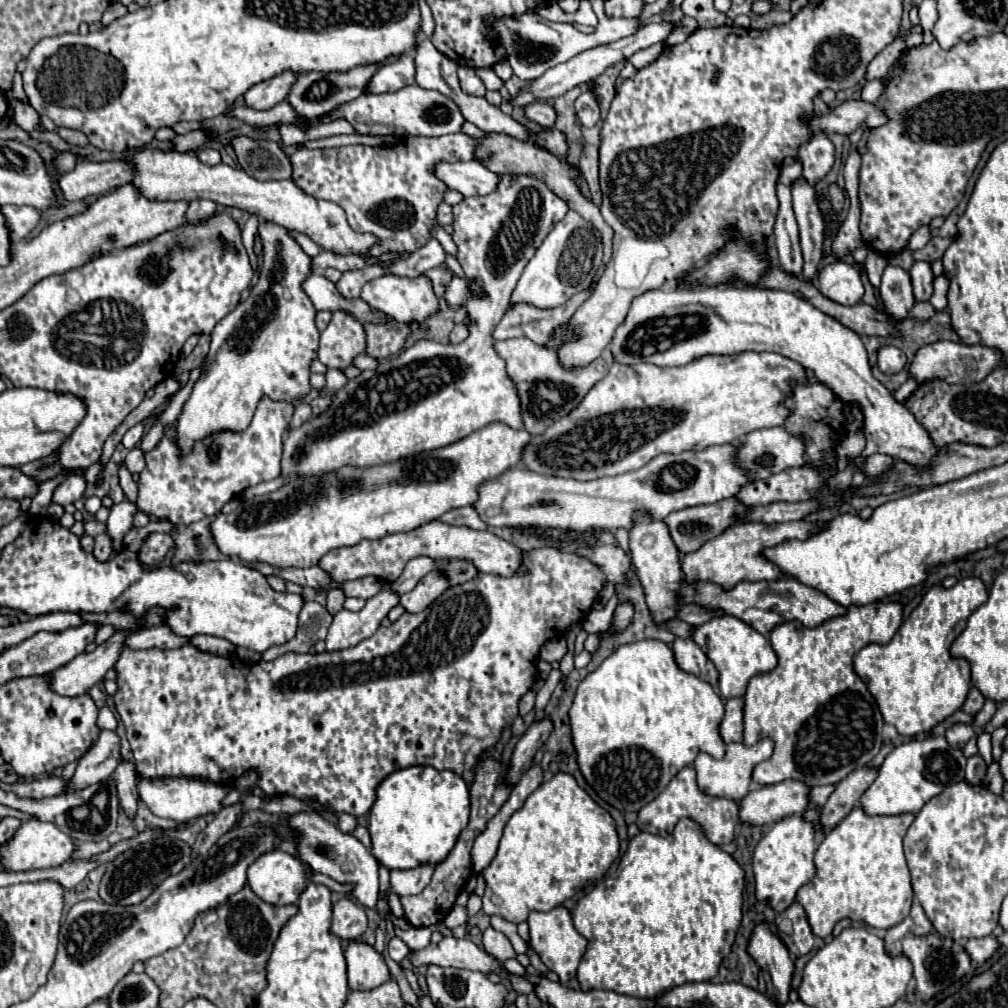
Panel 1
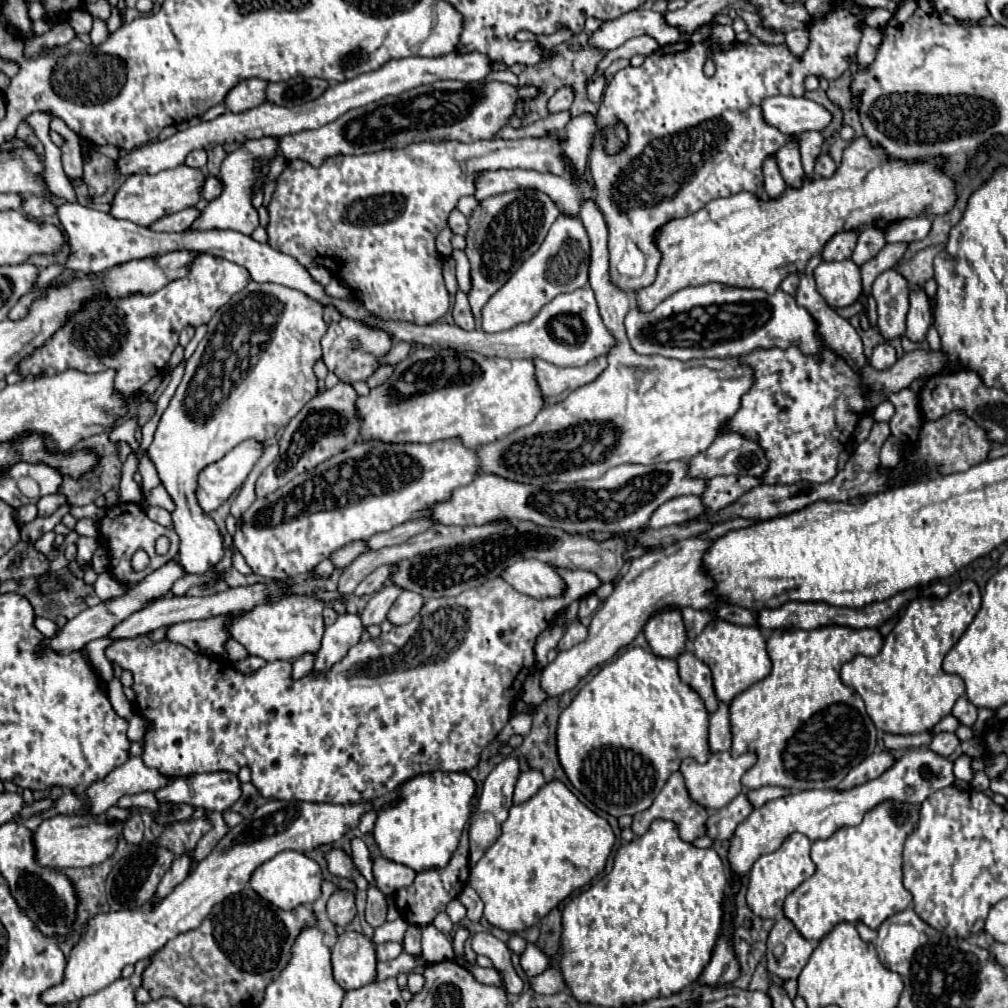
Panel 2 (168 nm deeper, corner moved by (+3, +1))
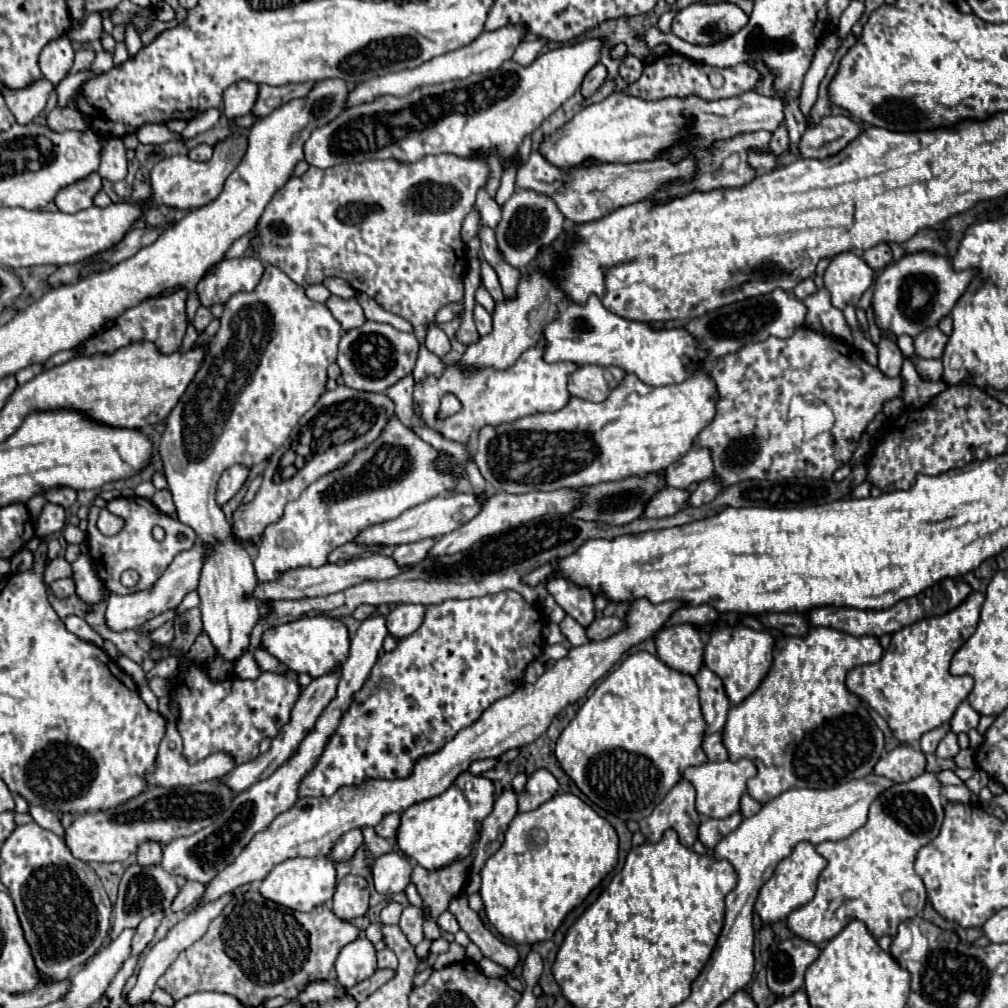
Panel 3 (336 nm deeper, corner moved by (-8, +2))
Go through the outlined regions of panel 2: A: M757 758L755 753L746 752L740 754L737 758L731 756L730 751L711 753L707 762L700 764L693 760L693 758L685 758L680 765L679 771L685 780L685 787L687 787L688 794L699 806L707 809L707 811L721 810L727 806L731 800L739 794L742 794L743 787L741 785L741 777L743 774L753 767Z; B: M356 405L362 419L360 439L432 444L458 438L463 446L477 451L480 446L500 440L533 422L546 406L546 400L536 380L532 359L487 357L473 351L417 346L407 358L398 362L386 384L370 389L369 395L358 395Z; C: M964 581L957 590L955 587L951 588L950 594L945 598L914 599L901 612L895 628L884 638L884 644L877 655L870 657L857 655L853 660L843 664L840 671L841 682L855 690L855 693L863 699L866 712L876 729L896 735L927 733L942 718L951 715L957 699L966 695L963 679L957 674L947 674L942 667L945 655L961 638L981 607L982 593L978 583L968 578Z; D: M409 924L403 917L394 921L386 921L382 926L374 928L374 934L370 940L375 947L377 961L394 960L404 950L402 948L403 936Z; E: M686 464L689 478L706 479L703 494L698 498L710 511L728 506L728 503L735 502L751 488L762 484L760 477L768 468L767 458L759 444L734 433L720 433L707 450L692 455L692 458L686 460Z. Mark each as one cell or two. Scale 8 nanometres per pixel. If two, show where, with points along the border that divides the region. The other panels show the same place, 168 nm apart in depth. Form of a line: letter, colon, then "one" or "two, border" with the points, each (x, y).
A: one
B: one
C: one
D: two, border (401, 944), (397, 941), (385, 941), (376, 945)
E: two, border (759, 478), (736, 473), (715, 475), (706, 479)

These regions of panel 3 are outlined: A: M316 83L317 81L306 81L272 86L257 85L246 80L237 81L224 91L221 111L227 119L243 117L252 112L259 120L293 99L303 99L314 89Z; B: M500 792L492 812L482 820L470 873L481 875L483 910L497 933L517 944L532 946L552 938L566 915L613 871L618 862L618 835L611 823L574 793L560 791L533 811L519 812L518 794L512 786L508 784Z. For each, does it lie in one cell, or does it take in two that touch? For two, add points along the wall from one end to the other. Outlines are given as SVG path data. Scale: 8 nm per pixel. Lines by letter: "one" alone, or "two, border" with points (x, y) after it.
A: two, border (259, 85), (257, 98), (251, 111)
B: two, border (518, 811), (506, 827), (501, 845), (485, 861), (479, 874)

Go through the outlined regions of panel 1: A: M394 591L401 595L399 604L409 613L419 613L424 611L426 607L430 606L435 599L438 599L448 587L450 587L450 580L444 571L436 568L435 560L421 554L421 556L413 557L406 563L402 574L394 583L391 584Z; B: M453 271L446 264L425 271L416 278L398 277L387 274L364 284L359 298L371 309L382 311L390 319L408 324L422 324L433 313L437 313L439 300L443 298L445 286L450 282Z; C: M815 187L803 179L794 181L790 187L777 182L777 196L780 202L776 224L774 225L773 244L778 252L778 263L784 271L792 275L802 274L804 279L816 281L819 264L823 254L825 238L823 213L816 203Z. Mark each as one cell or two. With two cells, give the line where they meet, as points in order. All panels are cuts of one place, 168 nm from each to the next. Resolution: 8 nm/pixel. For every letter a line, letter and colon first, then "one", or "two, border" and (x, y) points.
A: two, border (435, 569), (430, 570), (410, 590), (401, 596)
B: two, border (422, 274), (430, 281), (433, 294), (438, 300)
C: two, border (791, 187), (791, 205), (797, 223), (799, 245), (803, 258), (801, 273)

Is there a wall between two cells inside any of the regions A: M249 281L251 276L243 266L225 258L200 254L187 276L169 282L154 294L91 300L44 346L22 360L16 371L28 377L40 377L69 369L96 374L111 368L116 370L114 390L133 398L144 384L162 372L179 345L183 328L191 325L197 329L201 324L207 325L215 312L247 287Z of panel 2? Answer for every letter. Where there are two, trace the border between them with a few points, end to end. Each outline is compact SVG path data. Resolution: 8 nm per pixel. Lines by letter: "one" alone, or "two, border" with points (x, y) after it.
A: one

